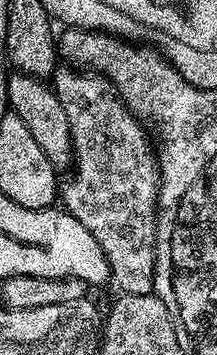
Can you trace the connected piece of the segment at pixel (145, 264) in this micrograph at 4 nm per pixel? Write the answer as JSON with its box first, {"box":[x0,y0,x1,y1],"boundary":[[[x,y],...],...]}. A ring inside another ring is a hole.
{"box":[50,66,160,295],"boundary":[[[60,66],[50,77],[50,87],[58,102],[62,102],[62,110],[66,110],[74,157],[72,177],[58,188],[63,211],[78,218],[78,222],[98,238],[98,246],[102,246],[110,262],[111,283],[116,283],[123,295],[153,295],[156,287],[156,196],[160,193],[160,165],[153,141],[107,76]]]}

